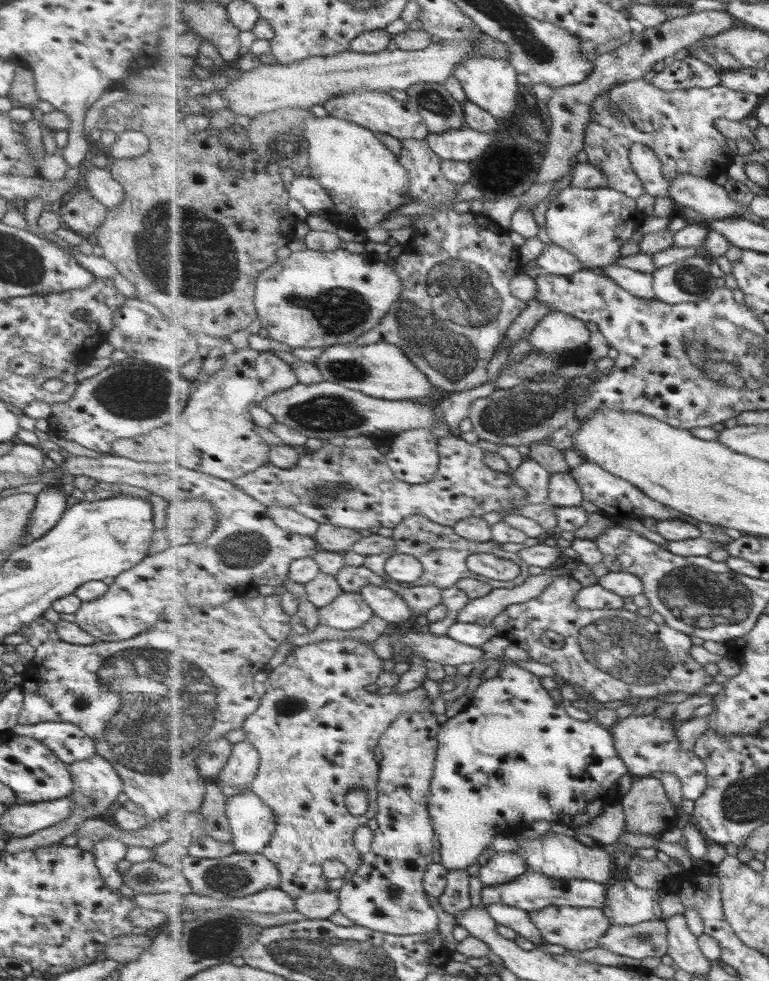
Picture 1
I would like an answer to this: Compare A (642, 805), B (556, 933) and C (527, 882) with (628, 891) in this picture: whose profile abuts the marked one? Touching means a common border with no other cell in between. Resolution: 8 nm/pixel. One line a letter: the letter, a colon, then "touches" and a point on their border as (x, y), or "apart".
A: apart
B: touches (607, 916)
C: touches (606, 898)

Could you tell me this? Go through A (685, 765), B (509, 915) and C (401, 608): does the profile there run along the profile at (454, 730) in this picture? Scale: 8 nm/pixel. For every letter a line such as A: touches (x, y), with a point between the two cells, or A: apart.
A: touches (618, 752)
B: apart
C: apart

